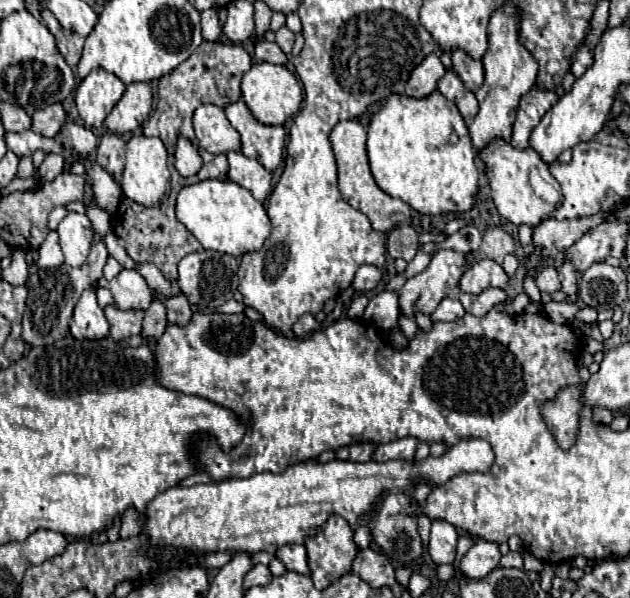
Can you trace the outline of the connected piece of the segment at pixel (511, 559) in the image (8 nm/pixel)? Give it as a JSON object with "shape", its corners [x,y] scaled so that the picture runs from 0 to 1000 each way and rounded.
{"shape":[[[808,921],[805,928],[795,931],[795,948],[817,948],[817,952],[830,952],[830,925],[827,921]]]}

